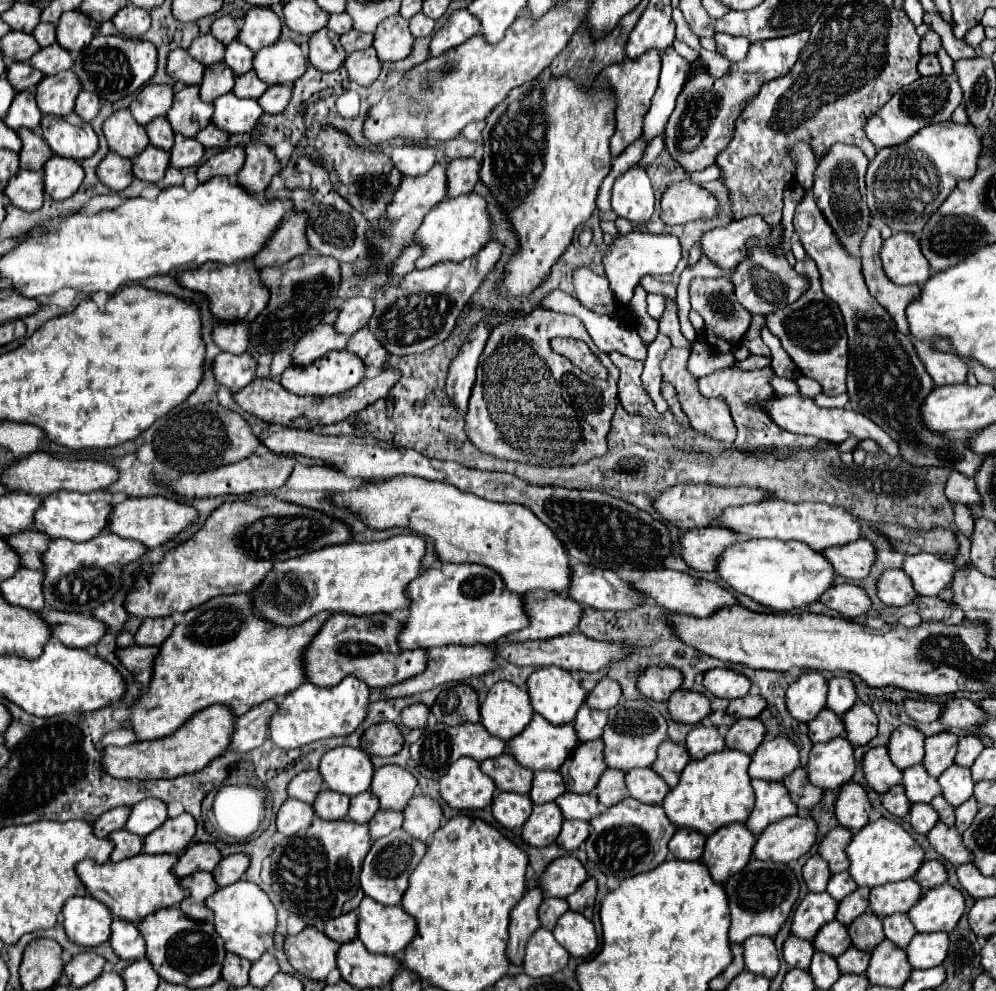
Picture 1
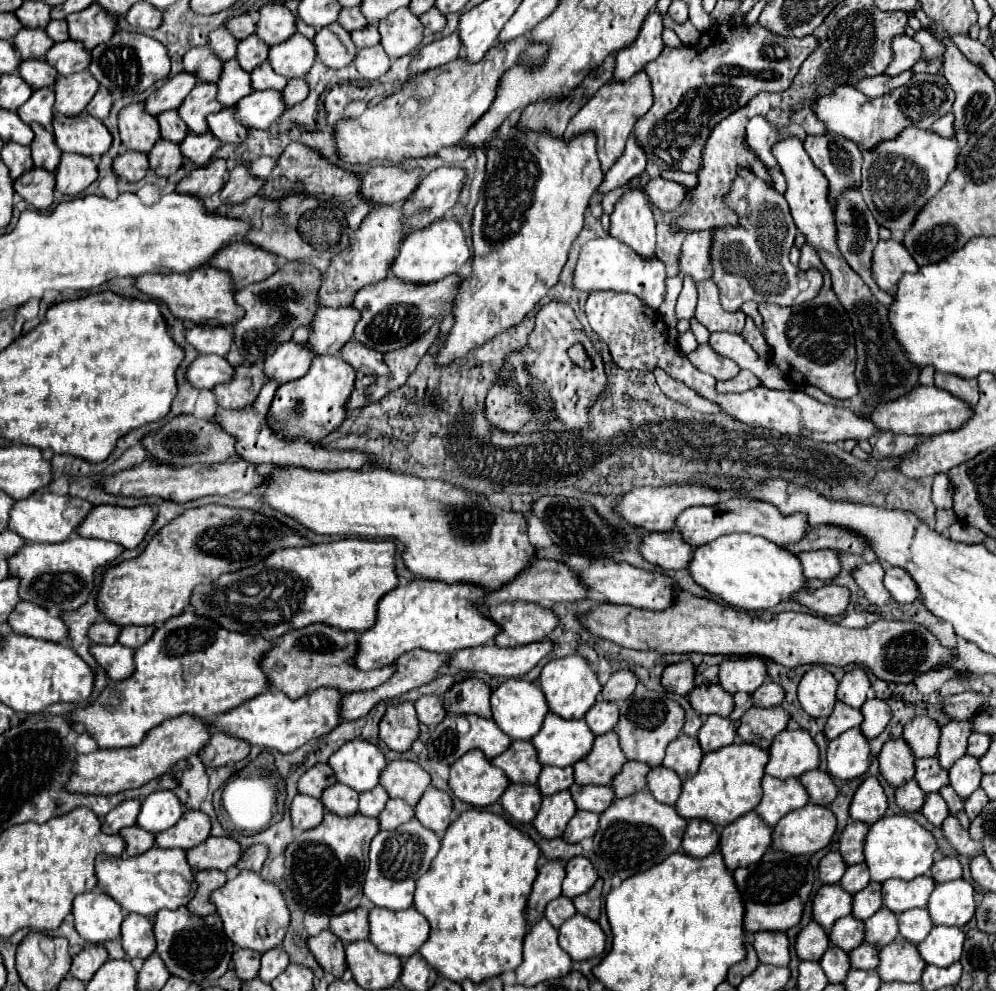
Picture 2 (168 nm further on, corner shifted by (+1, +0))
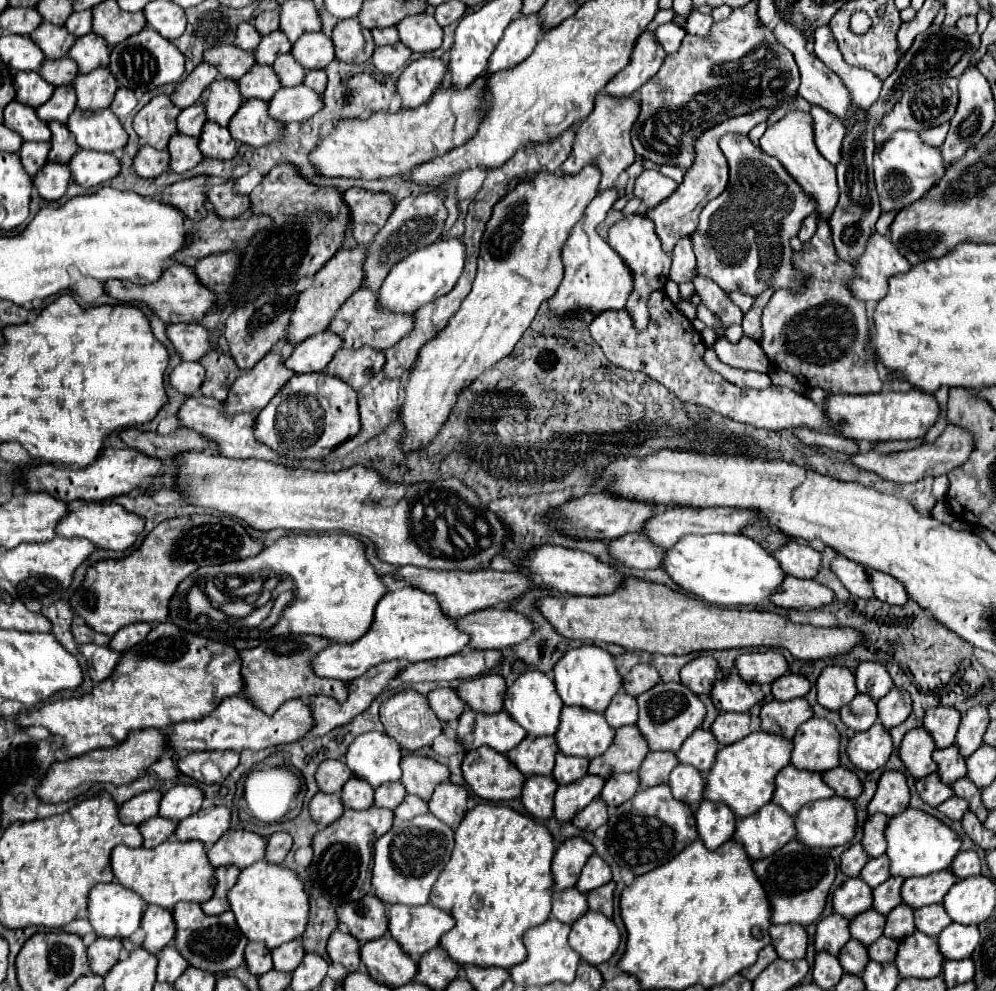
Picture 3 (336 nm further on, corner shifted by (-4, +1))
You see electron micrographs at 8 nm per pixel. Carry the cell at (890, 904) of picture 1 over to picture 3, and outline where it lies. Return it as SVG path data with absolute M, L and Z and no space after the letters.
M949 869L925 875L925 879L905 879L901 885L901 899L913 909L919 909L929 903L941 903L955 881L957 879Z

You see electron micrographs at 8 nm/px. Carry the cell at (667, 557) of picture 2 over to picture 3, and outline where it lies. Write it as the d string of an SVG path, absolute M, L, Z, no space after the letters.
M627 533L609 543L609 553L635 569L659 569L663 567L665 549L657 547L643 533Z

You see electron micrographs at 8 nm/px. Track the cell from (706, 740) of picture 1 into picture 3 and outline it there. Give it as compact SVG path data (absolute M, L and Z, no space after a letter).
M719 713L711 725L711 733L719 745L731 745L751 733L747 713Z

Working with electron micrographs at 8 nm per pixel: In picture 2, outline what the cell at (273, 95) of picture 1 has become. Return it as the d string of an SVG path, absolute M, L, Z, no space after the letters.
M292 78L282 92L284 92L286 104L294 106L294 104L302 102L310 94L310 88L308 88L308 82L304 78Z

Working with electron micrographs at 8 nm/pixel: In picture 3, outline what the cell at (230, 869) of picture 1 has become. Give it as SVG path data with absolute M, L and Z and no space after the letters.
M273 833L269 839L267 839L267 849L265 849L265 863L275 863L279 865L285 855L289 853L291 849L291 835L287 833Z

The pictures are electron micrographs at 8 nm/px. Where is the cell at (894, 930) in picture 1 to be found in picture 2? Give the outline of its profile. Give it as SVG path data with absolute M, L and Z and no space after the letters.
M926 908L908 910L898 916L898 922L900 922L900 936L912 944L920 944L920 940L924 940L928 932L934 928Z

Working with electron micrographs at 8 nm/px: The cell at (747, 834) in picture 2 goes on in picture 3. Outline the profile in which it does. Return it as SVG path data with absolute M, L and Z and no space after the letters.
M767 803L755 815L737 821L733 839L743 845L749 859L757 861L779 851L793 835L793 817L785 815L781 807Z

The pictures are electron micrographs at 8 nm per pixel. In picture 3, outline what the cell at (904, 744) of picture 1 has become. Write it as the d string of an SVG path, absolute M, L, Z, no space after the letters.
M931 707L929 711L925 711L923 727L933 737L937 749L945 749L953 745L959 719L961 715L951 707Z

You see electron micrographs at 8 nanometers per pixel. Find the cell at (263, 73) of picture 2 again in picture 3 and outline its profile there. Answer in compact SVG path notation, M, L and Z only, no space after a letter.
M287 53L287 55L279 55L271 67L273 67L273 71L277 73L279 83L281 83L283 87L293 87L293 85L301 85L301 83L303 83L305 69L299 67L289 53Z

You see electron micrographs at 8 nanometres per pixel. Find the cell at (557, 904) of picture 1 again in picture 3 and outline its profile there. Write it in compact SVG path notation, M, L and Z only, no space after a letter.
M571 887L569 891L561 891L553 895L553 915L555 919L559 919L561 923L575 923L585 911L587 911L587 895L579 893L575 887Z

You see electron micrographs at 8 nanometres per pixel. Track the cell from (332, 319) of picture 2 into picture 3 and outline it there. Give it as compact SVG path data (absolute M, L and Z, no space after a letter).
M321 331L317 335L311 335L303 343L295 345L295 351L285 361L289 369L295 373L309 373L309 371L325 371L329 365L329 359L343 347L341 337L333 331Z

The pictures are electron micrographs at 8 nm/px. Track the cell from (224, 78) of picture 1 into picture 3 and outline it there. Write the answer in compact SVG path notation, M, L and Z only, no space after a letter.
M255 65L251 67L239 81L239 91L243 101L245 99L265 99L269 101L275 91L281 87L277 75L271 71L269 65Z

